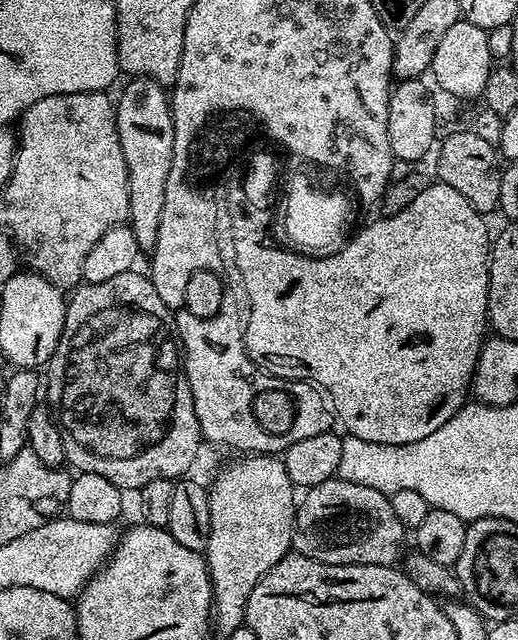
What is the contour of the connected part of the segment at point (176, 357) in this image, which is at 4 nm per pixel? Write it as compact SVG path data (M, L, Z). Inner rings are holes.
M132 271L130 273L122 273L121 275L113 275L113 279L105 279L105 283L93 283L92 285L83 283L78 286L70 294L67 303L67 314L65 315L65 327L61 331L61 339L57 343L57 351L51 356L50 361L45 366L45 401L49 406L52 413L55 415L55 421L59 424L61 431L61 439L65 443L65 455L67 456L66 464L68 466L76 465L76 470L79 473L92 473L93 475L105 475L105 479L109 479L109 483L113 483L118 489L124 491L137 491L145 483L153 483L153 479L165 479L166 477L172 479L179 479L184 476L183 473L195 461L195 456L199 453L199 445L203 441L203 432L199 426L197 419L197 411L193 407L193 395L189 391L189 383L187 382L187 375L183 371L183 354L181 352L181 342L179 339L179 327L175 323L175 313L169 307L165 307L165 303L161 303L161 295L157 295L157 291L153 287L150 276L146 272L139 273L140 271Z

